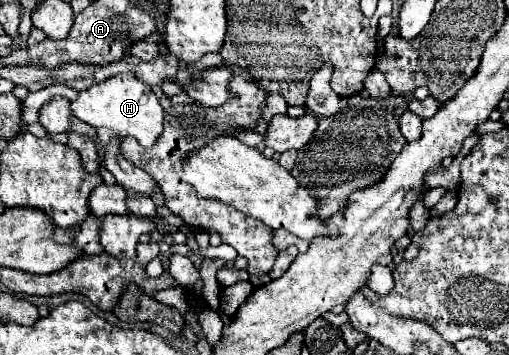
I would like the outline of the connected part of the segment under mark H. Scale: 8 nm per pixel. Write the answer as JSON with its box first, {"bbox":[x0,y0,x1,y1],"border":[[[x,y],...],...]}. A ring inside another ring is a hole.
{"bbox":[71,71,165,147],"border":[[[131,71],[113,75],[111,79],[105,79],[81,91],[79,97],[71,103],[71,111],[77,119],[85,121],[91,127],[107,127],[113,129],[119,137],[135,137],[143,147],[151,147],[157,141],[165,121],[165,111],[153,89],[139,81],[139,77],[135,77],[135,73]]]}

